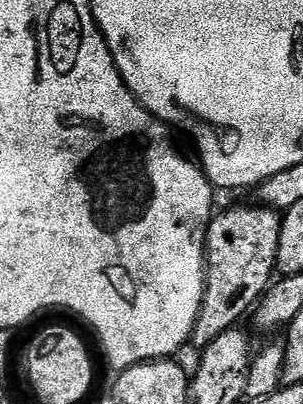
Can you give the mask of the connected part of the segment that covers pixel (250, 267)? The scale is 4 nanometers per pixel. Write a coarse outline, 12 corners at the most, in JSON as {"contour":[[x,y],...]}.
{"contour":[[220,211],[205,233],[204,352],[274,281],[282,215]]}

